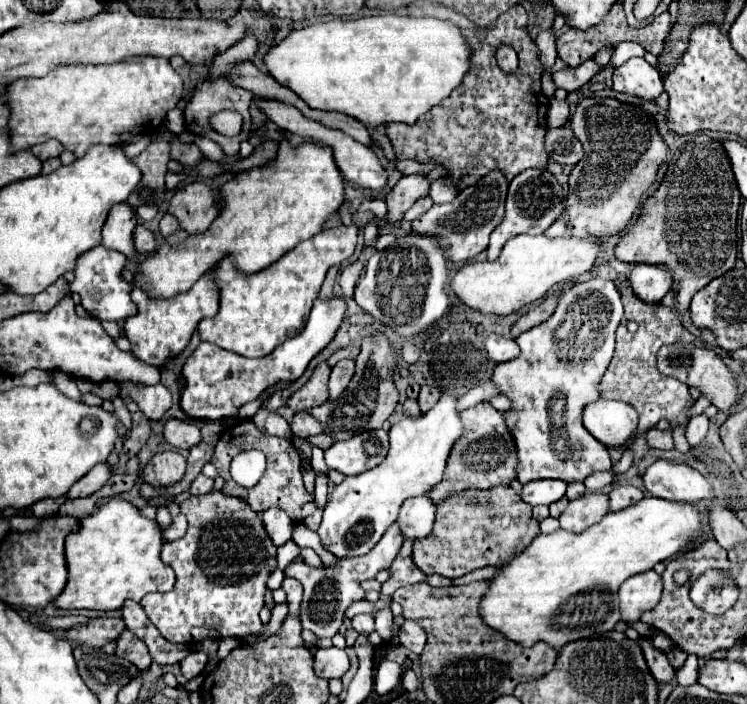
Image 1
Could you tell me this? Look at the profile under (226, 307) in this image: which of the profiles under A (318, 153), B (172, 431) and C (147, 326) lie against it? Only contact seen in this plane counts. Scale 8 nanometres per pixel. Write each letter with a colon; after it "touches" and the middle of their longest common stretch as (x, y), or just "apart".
A: touches (272, 262)
B: apart
C: touches (218, 302)

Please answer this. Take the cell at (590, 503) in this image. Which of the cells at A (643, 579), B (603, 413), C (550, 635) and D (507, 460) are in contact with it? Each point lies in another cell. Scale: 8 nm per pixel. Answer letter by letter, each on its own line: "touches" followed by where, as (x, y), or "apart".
A: apart
B: apart
C: touches (586, 528)
D: apart

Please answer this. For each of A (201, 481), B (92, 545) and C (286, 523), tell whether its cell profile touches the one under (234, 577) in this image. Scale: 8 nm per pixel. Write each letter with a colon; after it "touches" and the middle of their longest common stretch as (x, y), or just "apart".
A: touches (200, 495)
B: touches (173, 572)
C: touches (267, 531)

